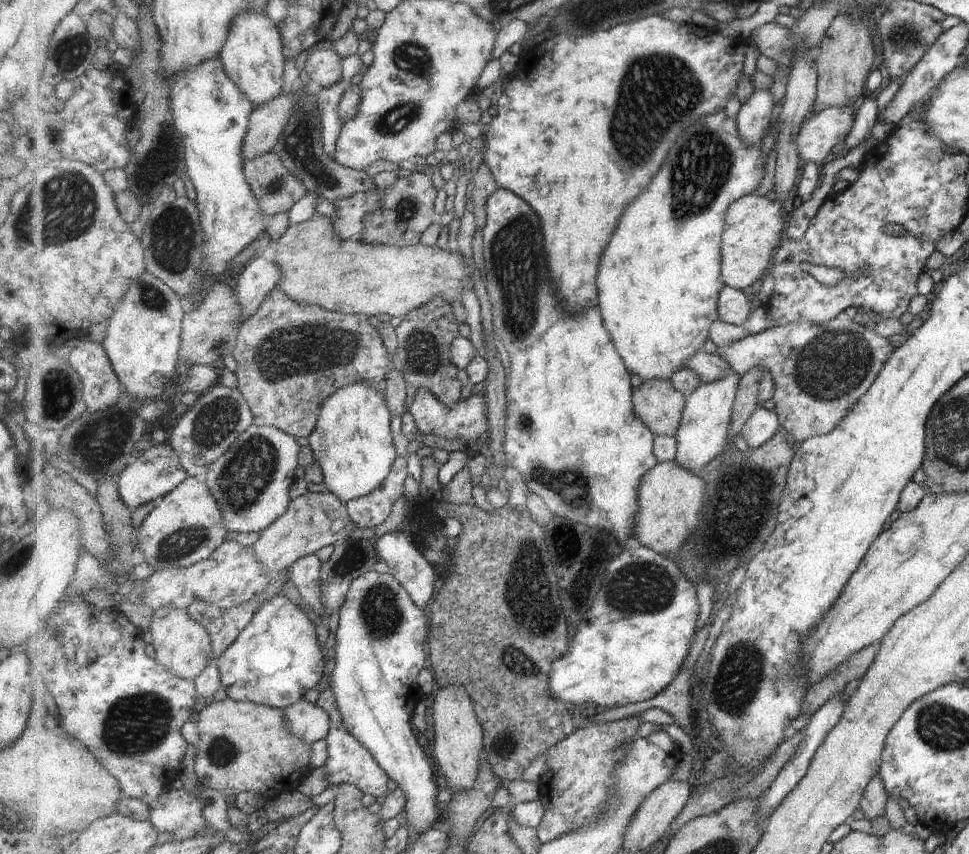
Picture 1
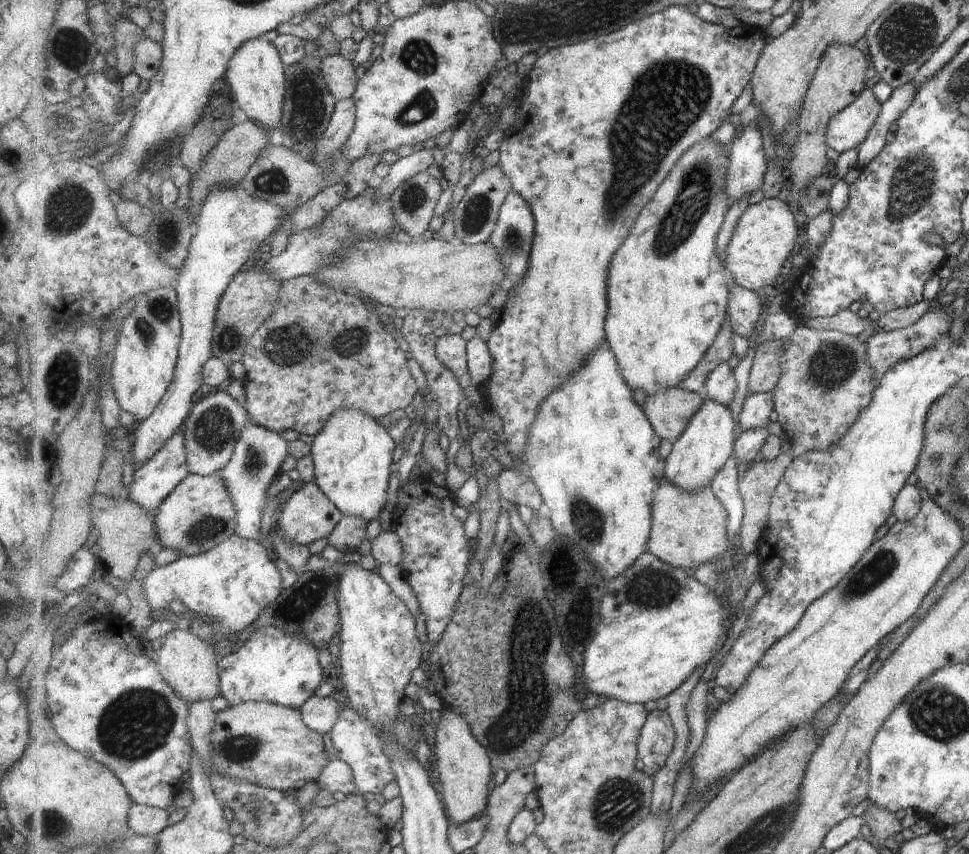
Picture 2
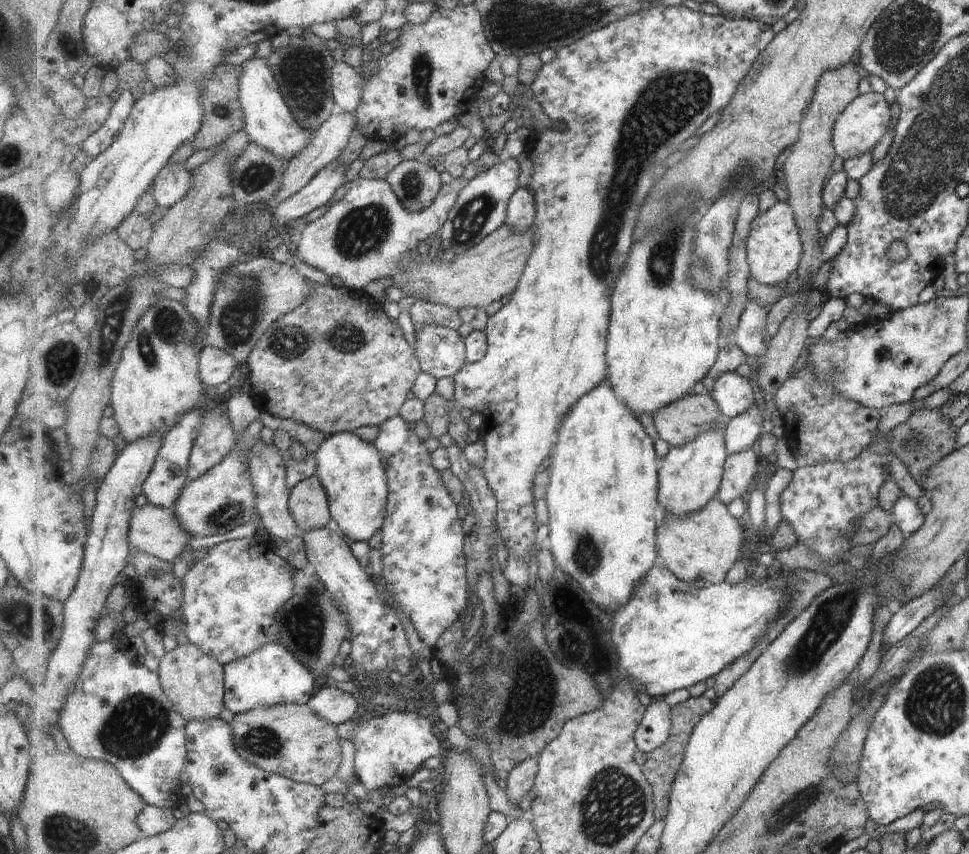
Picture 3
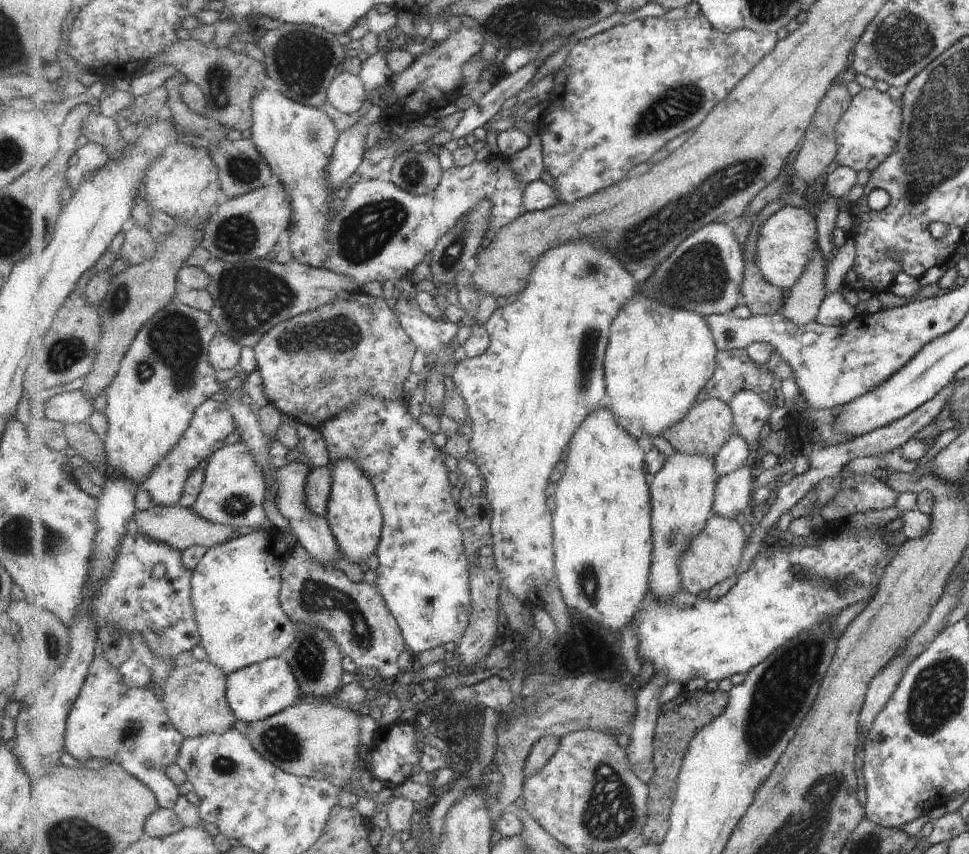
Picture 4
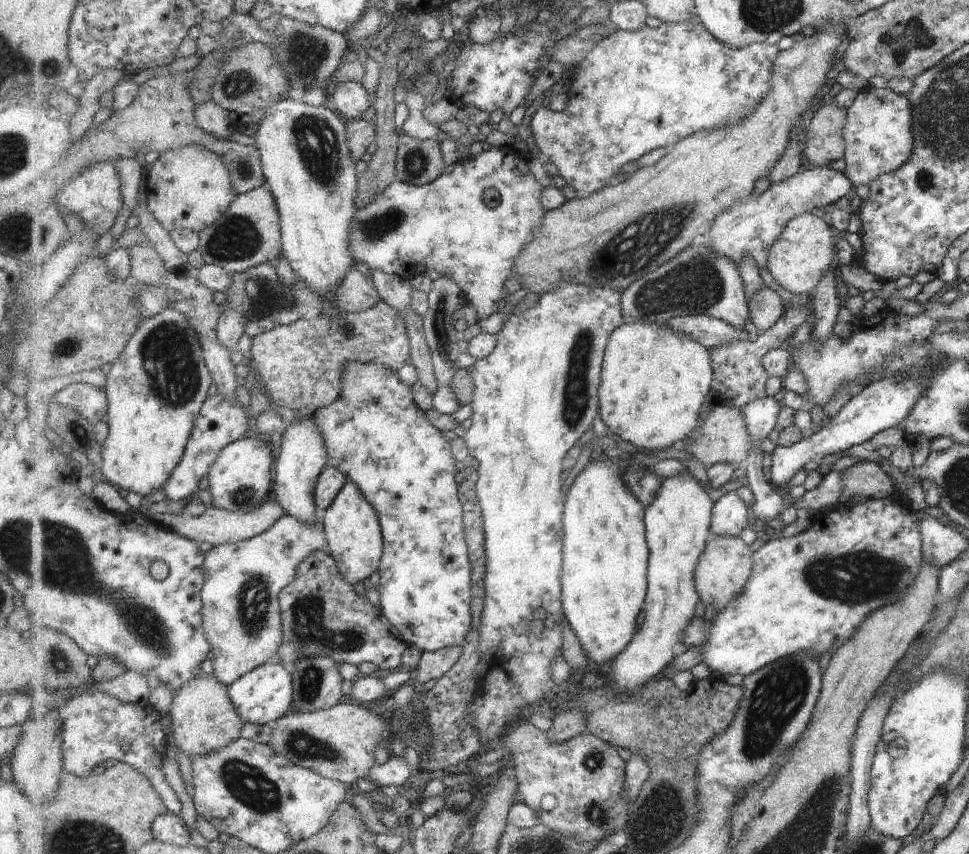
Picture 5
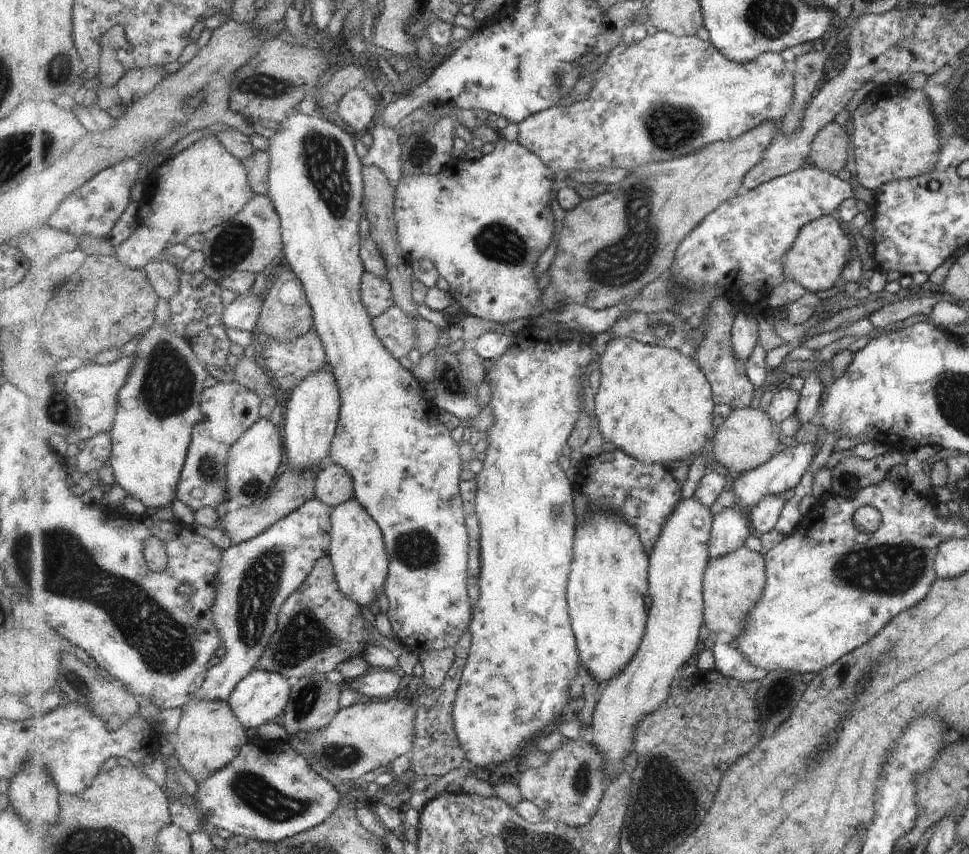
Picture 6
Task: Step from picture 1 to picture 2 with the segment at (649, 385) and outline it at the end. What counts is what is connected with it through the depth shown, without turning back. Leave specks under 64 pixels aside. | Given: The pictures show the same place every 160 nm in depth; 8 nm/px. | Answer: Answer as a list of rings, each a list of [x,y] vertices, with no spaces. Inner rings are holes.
[[[679,386],[647,396],[642,409],[646,411],[658,437],[675,443],[686,432],[704,400],[695,391]]]

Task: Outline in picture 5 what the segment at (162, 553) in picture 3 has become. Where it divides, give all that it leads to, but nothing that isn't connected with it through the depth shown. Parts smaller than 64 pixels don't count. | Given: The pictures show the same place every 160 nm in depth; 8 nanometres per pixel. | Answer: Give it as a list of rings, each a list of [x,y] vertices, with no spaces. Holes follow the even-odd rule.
[[[271,498],[268,502],[259,506],[257,510],[249,512],[249,514],[245,514],[245,512],[227,512],[227,510],[219,510],[209,506],[207,511],[200,516],[193,515],[185,510],[178,514],[156,514],[152,519],[159,524],[165,525],[171,532],[177,532],[183,538],[189,538],[191,542],[197,544],[206,542],[212,547],[217,547],[260,536],[267,530],[271,530],[279,521],[279,518],[286,515],[283,506],[275,498]]]

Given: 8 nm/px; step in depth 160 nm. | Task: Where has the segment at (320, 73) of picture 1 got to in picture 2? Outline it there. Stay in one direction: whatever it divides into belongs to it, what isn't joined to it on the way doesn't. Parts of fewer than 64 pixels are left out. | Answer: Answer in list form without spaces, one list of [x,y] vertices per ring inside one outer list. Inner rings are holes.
[[[341,54],[323,58],[322,73],[337,101],[353,99],[360,79],[355,74],[355,64]]]

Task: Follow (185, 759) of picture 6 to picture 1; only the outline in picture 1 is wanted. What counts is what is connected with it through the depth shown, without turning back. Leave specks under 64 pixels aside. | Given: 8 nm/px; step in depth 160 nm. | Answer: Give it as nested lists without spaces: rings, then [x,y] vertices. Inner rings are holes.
[[[157,608],[154,610],[148,630],[152,637],[151,646],[156,652],[154,659],[167,670],[171,670],[175,676],[195,681],[211,662],[211,636],[206,627],[187,612],[187,608]]]

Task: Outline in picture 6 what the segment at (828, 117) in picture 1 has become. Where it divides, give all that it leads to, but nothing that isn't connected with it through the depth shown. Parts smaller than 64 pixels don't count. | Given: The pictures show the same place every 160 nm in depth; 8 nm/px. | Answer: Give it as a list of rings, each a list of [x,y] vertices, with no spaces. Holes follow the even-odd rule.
[[[887,84],[885,87],[875,89],[872,91],[865,89],[865,95],[852,104],[850,116],[847,124],[851,133],[851,146],[852,146],[852,160],[850,161],[850,169],[852,171],[852,178],[855,183],[860,185],[867,190],[877,190],[881,186],[885,185],[886,182],[894,180],[903,180],[918,177],[930,173],[935,166],[938,152],[939,152],[939,141],[938,141],[938,126],[934,114],[931,112],[930,102],[924,95],[924,92],[919,89],[909,89],[903,84]]]

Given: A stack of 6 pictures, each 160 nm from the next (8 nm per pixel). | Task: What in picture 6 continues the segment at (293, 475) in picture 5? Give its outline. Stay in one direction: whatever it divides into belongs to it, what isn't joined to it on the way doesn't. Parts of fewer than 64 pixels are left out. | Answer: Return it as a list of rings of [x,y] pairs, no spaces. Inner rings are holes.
[[[323,367],[309,373],[293,390],[283,415],[286,438],[287,467],[319,470],[330,463],[330,448],[334,441],[342,410],[338,380],[332,367]]]

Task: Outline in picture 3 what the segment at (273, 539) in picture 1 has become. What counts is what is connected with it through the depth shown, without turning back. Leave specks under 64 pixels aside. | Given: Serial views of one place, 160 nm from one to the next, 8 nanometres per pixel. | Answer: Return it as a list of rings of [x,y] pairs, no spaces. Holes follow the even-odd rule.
[[[316,475],[301,480],[290,491],[290,511],[302,531],[333,525],[330,498]]]

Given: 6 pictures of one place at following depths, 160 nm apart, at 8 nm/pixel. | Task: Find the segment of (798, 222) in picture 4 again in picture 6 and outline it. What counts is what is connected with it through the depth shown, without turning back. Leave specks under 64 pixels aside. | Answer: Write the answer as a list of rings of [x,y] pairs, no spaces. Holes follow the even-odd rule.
[[[823,215],[820,219],[802,228],[794,248],[786,254],[784,265],[786,277],[803,286],[807,292],[816,293],[820,290],[829,290],[833,284],[837,284],[835,280],[839,278],[839,274],[842,274],[842,270],[847,265],[849,248],[851,248],[849,240],[845,238],[837,220],[831,215]]]

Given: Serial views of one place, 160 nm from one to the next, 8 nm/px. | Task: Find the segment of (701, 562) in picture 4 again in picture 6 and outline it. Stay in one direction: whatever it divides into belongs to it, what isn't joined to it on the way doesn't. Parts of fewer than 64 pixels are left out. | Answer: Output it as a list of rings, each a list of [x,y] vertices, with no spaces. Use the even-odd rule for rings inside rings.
[[[740,548],[731,554],[710,559],[704,578],[704,624],[710,633],[727,632],[733,640],[746,630],[746,619],[762,600],[768,576],[763,552]]]

